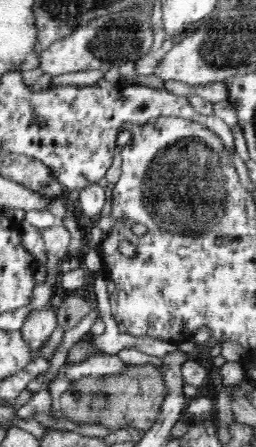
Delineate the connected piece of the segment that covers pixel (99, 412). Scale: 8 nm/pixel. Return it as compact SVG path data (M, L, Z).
M126 364L122 373L110 375L88 375L74 379L70 391L62 393L57 406L68 420L74 424L102 424L112 431L133 427L144 431L154 427L160 417L163 399L165 398L165 383L163 382L163 367L158 370L154 364Z

